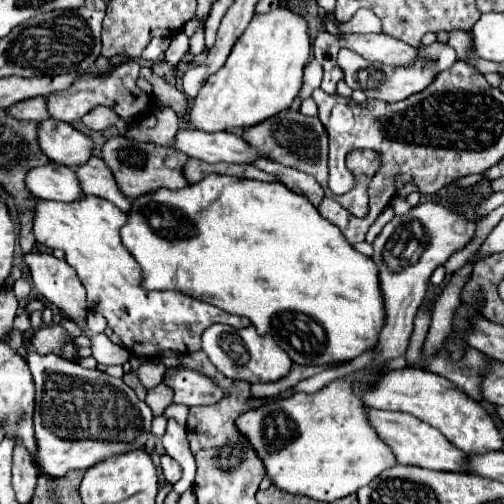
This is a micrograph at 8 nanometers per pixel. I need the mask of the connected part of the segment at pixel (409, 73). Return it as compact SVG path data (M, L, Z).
M433 43L429 47L421 47L419 59L415 61L413 67L389 67L389 65L379 65L379 63L369 63L363 57L359 57L357 53L349 51L349 49L341 49L339 51L339 67L345 73L345 83L351 89L361 89L369 99L379 99L379 101L387 101L387 103L395 103L395 101L403 101L405 97L411 97L419 91L423 91L427 85L431 85L431 81L445 69L449 69L453 63L457 61L457 53L455 49L451 49L449 45L441 45L441 43Z

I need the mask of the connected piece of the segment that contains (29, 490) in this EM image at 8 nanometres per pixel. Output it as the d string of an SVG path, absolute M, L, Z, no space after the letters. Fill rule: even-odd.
M15 445L13 451L13 489L17 493L19 503L29 503L35 493L35 481L39 477L39 471L31 463L31 455L23 445Z

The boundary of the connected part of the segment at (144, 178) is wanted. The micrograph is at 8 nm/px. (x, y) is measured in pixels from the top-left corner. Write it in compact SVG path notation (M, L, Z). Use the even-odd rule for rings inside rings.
M113 137L105 143L103 147L103 161L109 165L113 171L119 189L125 193L129 199L137 199L147 193L155 193L155 189L179 189L187 187L189 181L183 177L183 165L187 163L187 155L171 149L171 147L159 147L153 143L141 143L141 141L131 141L127 137ZM121 149L123 149L123 161L121 161Z

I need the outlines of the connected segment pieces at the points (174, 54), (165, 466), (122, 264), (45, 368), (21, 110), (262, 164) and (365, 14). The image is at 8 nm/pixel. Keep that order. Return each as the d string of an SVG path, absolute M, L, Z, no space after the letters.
M179 31L171 39L169 49L165 51L165 61L171 67L171 75L177 75L177 63L187 55L187 51L189 51L189 37L183 31Z
M163 455L161 457L161 469L163 469L163 477L167 483L175 485L181 477L181 469L179 469L179 463L175 459L171 459L169 455Z
M87 195L75 203L39 201L35 207L33 233L47 247L61 249L65 261L79 273L87 289L89 311L105 317L109 329L119 335L125 349L137 357L155 359L161 353L193 353L201 349L201 333L213 323L227 323L235 329L249 327L245 317L223 313L215 305L195 301L175 291L147 291L141 287L141 267L121 243L119 229L127 223L127 213L105 199Z
M35 349L29 351L27 363L33 373L33 381L37 389L35 417L33 417L37 449L33 453L33 463L39 467L41 473L49 477L63 477L71 469L85 471L107 457L121 455L131 449L141 449L145 445L151 433L153 413L145 401L137 399L135 391L129 385L125 385L123 379L109 377L99 369L83 369L79 363L67 361L55 353L39 355Z
M35 97L31 101L19 101L11 105L7 113L11 113L17 119L31 119L31 121L45 121L49 117L45 97Z
M259 159L259 161L255 161L253 165L259 167L261 171L267 171L267 173L277 175L283 185L287 185L291 191L307 197L315 207L321 203L321 199L323 199L323 195L325 195L325 193L323 193L323 187L317 185L315 177L311 177L311 175L307 175L307 173L301 173L301 171L297 171L297 169L291 169L291 167L283 167L283 165L279 165L279 163L271 161L271 159Z
M361 9L357 15L351 17L349 23L341 23L339 29L343 33L379 33L381 31L381 21L379 17L369 9Z

